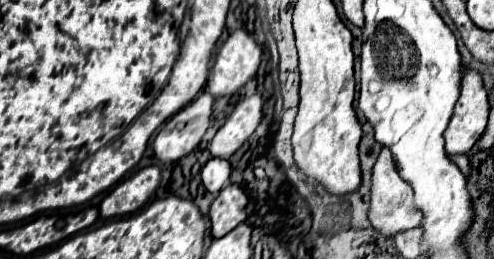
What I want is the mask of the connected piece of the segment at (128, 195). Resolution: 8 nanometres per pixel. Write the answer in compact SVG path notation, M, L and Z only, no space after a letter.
M147 166L133 176L121 180L99 204L101 218L113 218L139 210L159 184L159 168Z

